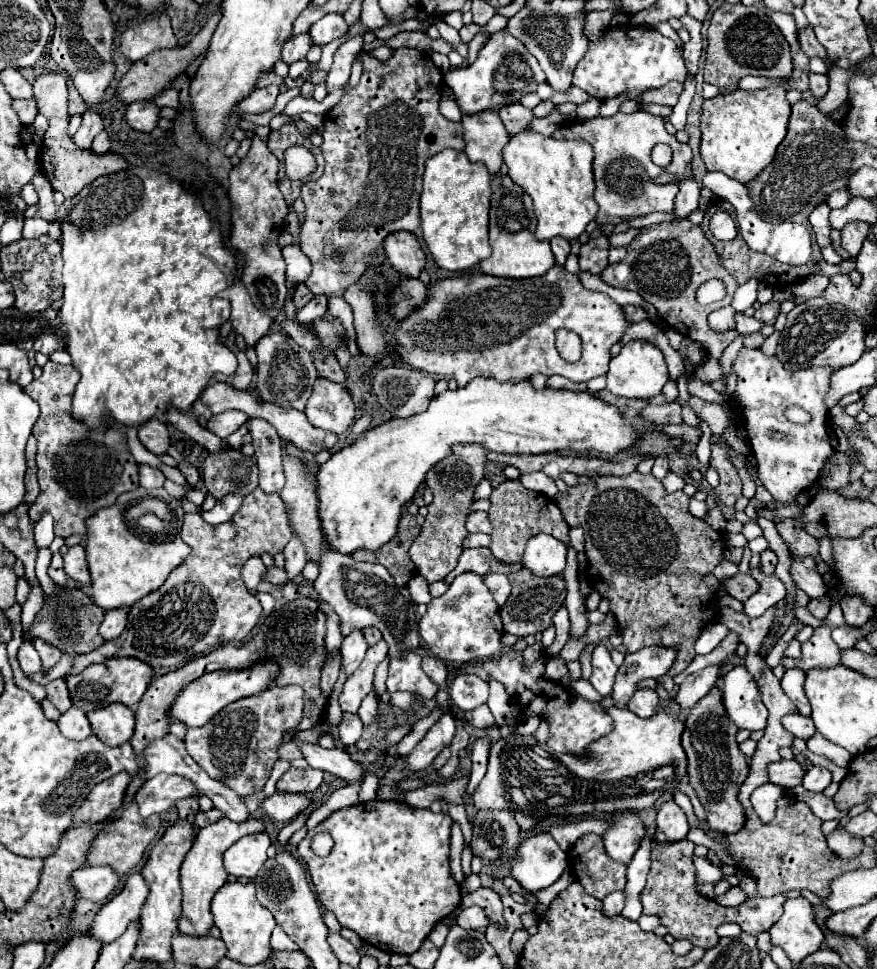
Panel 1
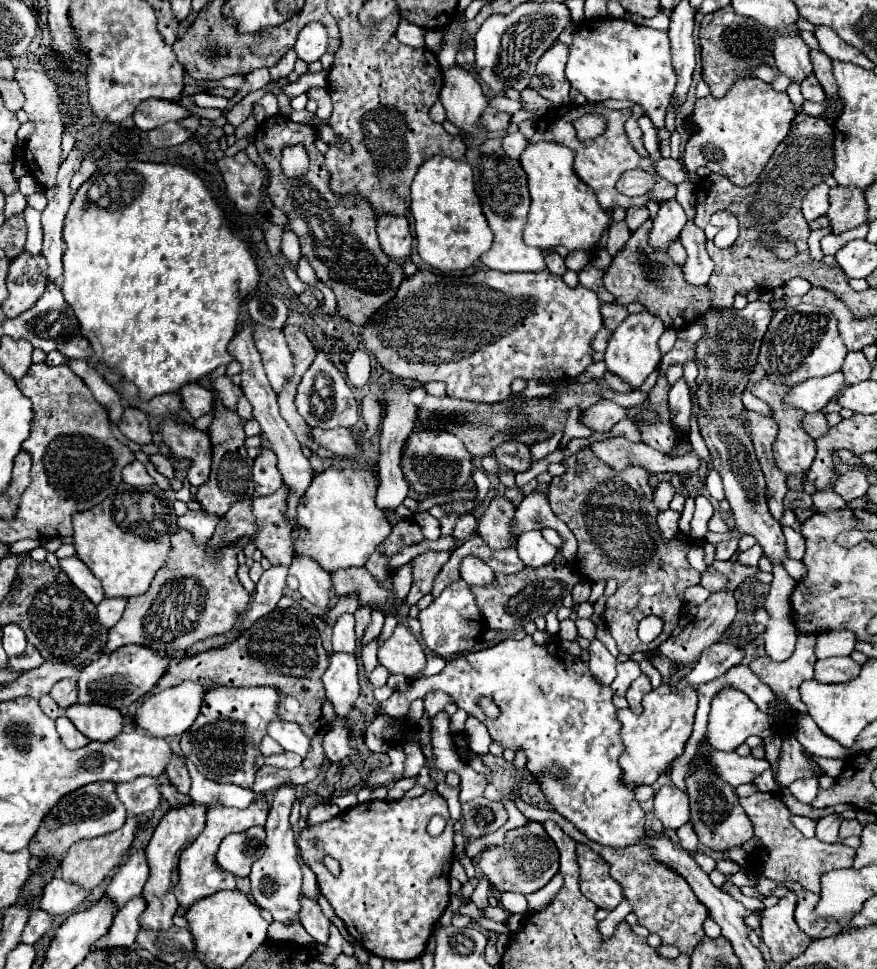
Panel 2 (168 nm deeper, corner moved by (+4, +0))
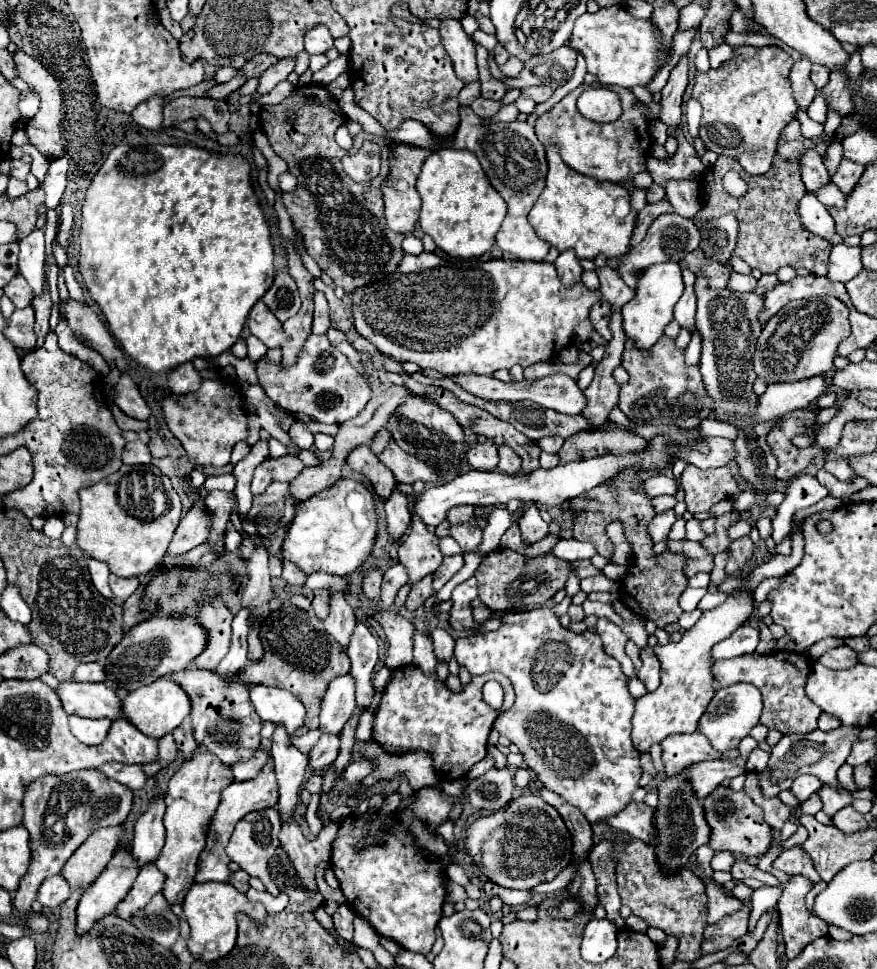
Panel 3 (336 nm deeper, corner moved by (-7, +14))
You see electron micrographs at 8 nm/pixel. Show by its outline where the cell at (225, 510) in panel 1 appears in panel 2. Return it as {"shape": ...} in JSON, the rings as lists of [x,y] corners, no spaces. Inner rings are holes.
{"shape":[[[189,510],[183,516],[177,518],[177,530],[185,530],[193,536],[195,544],[205,544],[215,532],[215,526],[221,518],[219,516],[209,516],[203,510]]]}

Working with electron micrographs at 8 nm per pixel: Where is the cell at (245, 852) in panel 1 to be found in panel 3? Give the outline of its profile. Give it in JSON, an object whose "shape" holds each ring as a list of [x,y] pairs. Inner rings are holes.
{"shape":[[[268,808],[268,810],[260,810],[260,812],[250,812],[246,814],[234,828],[232,836],[230,836],[230,842],[228,842],[228,856],[230,860],[234,860],[242,870],[246,870],[250,876],[256,876],[260,878],[266,887],[266,890],[273,896],[280,894],[280,888],[268,878],[268,864],[270,860],[274,858],[278,846],[280,846],[280,840],[278,840],[278,834],[280,834],[280,828],[282,828],[282,822],[280,822],[280,816],[278,816],[278,810],[276,808]]]}

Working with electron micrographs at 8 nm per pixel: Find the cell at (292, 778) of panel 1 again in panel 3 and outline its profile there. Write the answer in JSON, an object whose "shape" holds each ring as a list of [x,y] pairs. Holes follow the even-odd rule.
{"shape":[[[258,750],[252,760],[236,762],[232,766],[234,778],[236,780],[252,780],[252,778],[256,778],[256,774],[260,774],[260,770],[264,768],[264,762],[268,762],[268,760],[270,760],[270,752],[268,750]]]}

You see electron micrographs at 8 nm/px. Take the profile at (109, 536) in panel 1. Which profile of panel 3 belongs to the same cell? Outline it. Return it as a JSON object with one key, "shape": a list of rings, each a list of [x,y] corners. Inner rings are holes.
{"shape":[[[124,464],[116,474],[104,478],[96,486],[80,490],[82,510],[78,520],[76,544],[84,550],[84,554],[108,562],[112,574],[120,578],[144,576],[148,574],[148,570],[156,570],[156,566],[164,558],[174,530],[180,522],[182,504],[168,476],[164,476],[164,494],[168,498],[168,510],[164,510],[160,518],[152,518],[152,522],[148,522],[148,518],[136,518],[136,514],[128,514],[128,510],[124,510],[124,494],[128,494],[128,502],[132,502],[132,506],[142,506],[142,500],[148,496],[144,472],[140,472],[136,466]]]}

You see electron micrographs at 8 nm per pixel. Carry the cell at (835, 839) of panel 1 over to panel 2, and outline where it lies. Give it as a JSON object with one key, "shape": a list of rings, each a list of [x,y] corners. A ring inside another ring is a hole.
{"shape":[[[827,814],[823,818],[819,818],[817,822],[817,838],[823,840],[823,842],[839,842],[837,838],[837,830],[839,830],[839,824],[841,824],[841,816],[839,814]]]}

